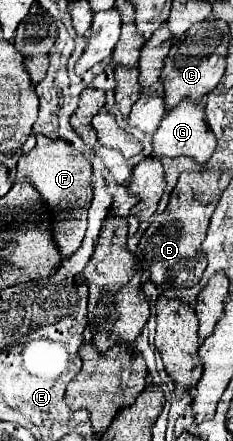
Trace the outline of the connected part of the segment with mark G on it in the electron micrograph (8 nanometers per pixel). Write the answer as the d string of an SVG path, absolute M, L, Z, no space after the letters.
M189 101L177 105L173 111L167 111L165 119L161 121L161 127L153 135L153 153L157 157L169 157L169 159L187 155L187 157L193 157L199 165L207 163L217 141L215 141L215 135L209 131L203 117L205 117L205 107L193 105Z

